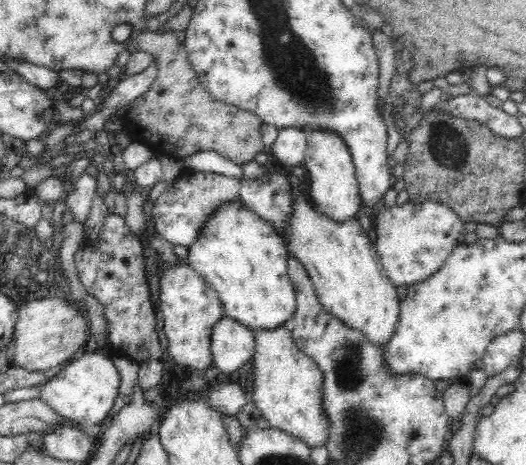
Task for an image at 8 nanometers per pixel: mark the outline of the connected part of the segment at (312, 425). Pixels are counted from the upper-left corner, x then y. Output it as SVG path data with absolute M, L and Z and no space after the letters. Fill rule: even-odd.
M281 324L275 329L258 329L254 332L254 352L251 356L253 383L251 402L260 412L261 418L268 420L271 428L289 433L292 437L305 441L307 446L323 446L327 436L327 419L322 414L322 373L304 352L295 345L293 334Z

